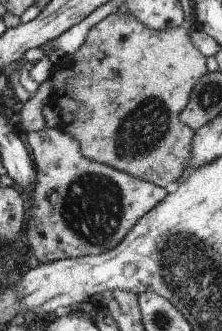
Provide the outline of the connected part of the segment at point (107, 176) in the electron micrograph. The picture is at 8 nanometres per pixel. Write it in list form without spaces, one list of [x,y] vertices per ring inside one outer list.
[[[60,126],[46,127],[40,132],[27,132],[26,140],[36,164],[36,186],[32,196],[31,218],[24,224],[24,228],[32,252],[40,263],[48,264],[60,259],[98,256],[110,252],[167,195],[166,189],[161,186],[84,158],[80,142],[66,134]]]

